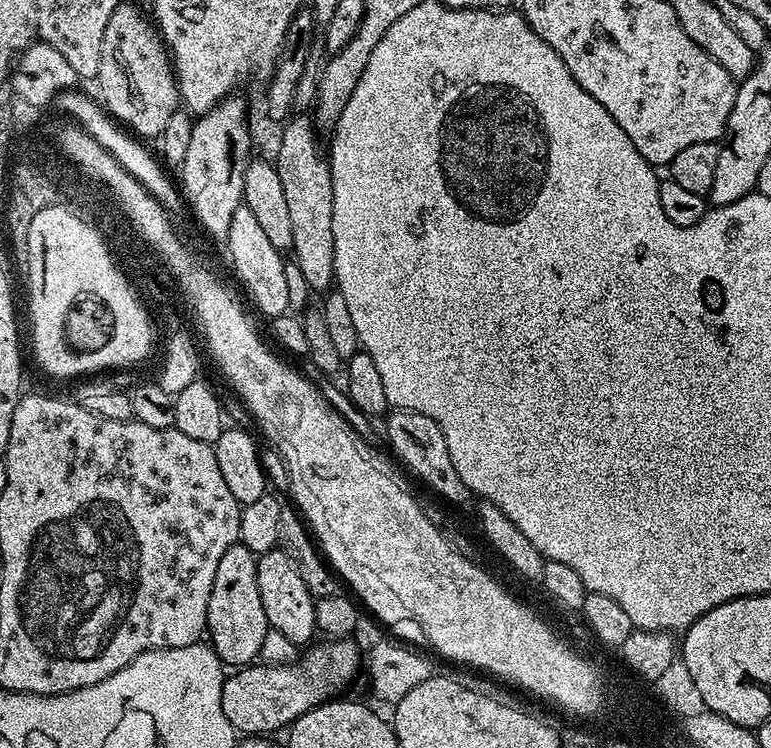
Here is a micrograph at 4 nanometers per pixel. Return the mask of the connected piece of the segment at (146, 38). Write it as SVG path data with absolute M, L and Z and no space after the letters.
M128 2L120 3L114 14L110 14L110 22L106 22L106 31L102 34L102 62L98 62L94 84L100 87L99 99L112 119L137 137L159 138L166 126L170 126L170 118L174 118L182 101L180 88L176 85L176 74L172 70L172 57L164 47L155 23L145 13L144 16Z

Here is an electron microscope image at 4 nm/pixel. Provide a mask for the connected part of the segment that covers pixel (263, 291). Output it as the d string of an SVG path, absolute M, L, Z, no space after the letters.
M241 206L234 210L234 218L230 218L230 230L226 241L228 256L232 259L232 268L238 279L244 283L250 299L262 315L275 318L289 311L288 303L292 300L292 288L288 285L288 272L284 269L285 257L266 238L266 230L256 219L254 213Z

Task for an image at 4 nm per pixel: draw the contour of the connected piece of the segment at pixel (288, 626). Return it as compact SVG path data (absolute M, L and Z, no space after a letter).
M277 546L271 548L269 552L259 553L256 562L256 573L258 574L258 594L262 594L262 610L266 610L269 629L284 634L289 642L295 646L301 646L304 643L304 645L307 645L313 639L311 636L317 635L318 632L316 626L316 600L310 594L310 590L306 590L306 582L302 582L302 574L298 574L294 562L290 562L290 558L284 553L283 548Z

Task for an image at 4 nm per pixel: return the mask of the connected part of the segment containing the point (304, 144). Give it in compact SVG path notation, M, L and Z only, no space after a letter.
M296 114L283 125L280 145L276 148L274 163L278 170L278 179L282 181L282 190L286 190L286 206L290 209L290 223L294 233L291 255L296 255L296 268L300 276L314 291L324 294L333 287L336 274L336 186L332 175L332 165L326 155L326 148L320 145L318 129L304 114Z

